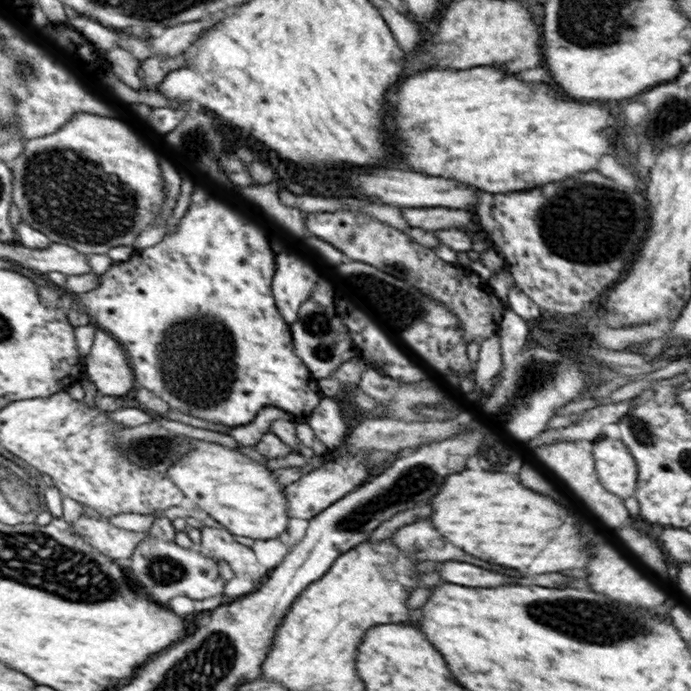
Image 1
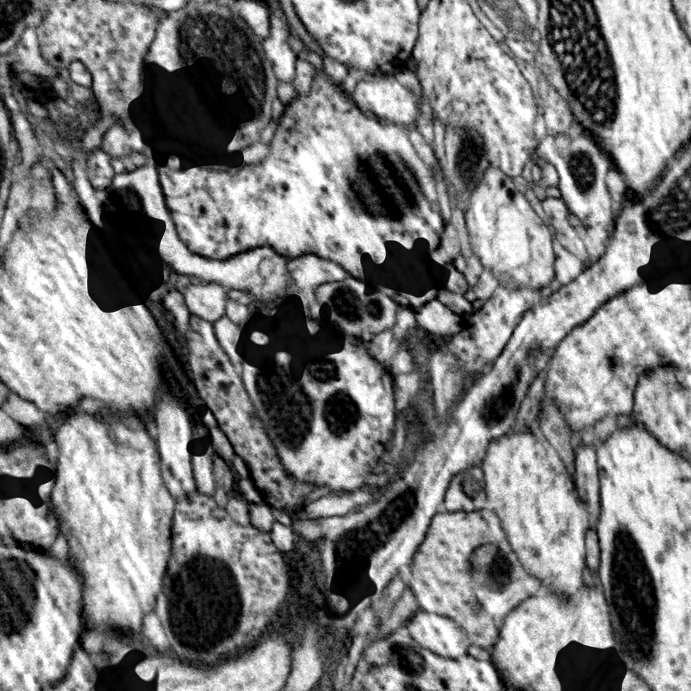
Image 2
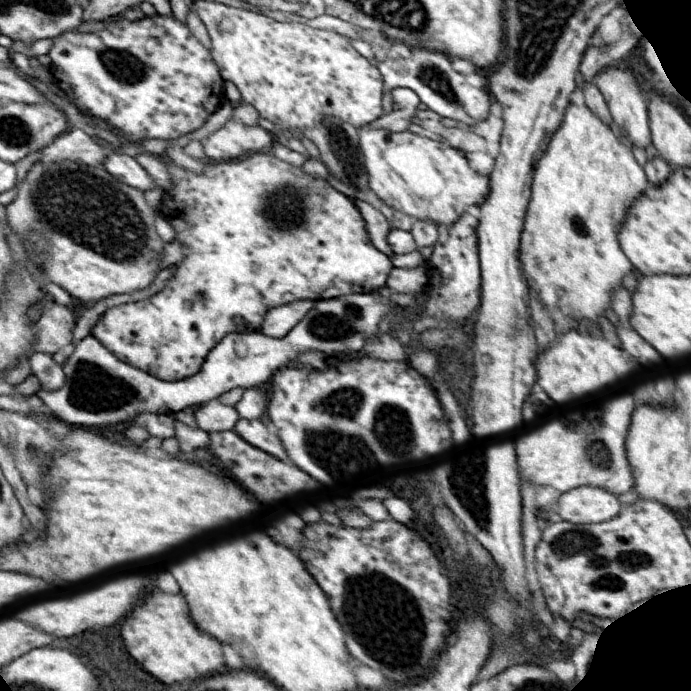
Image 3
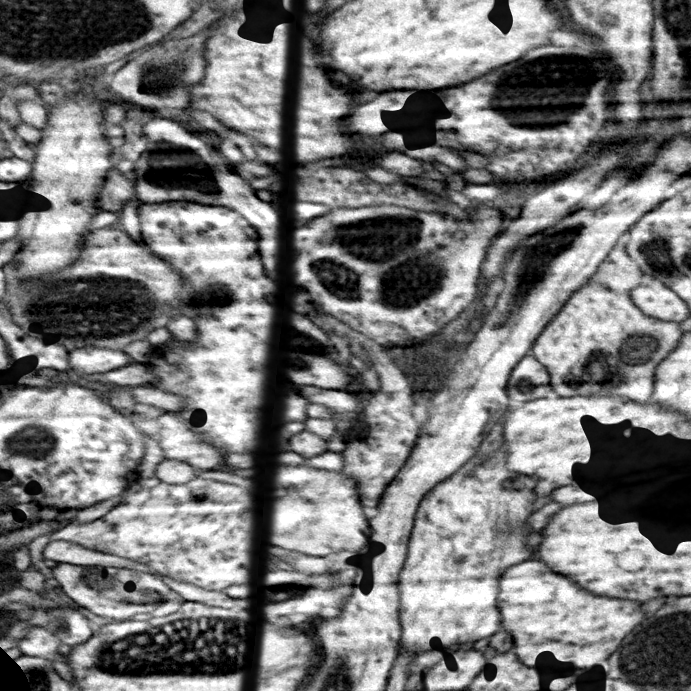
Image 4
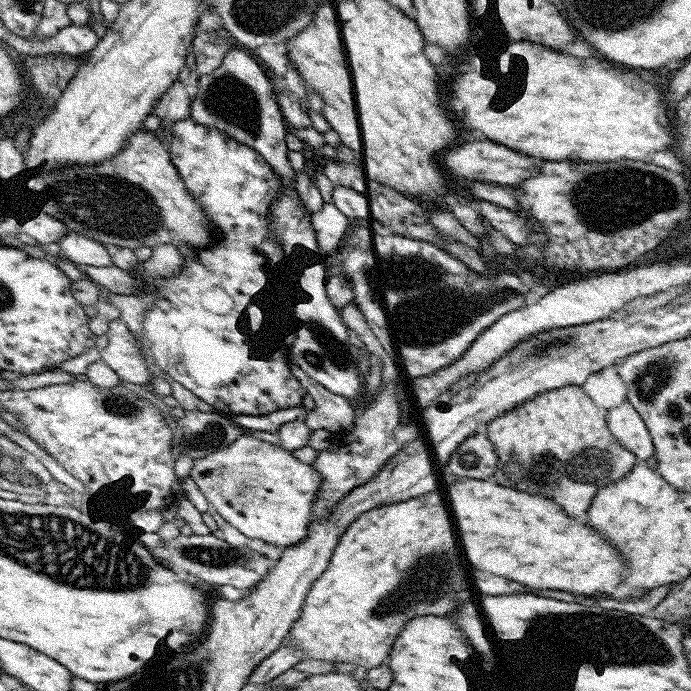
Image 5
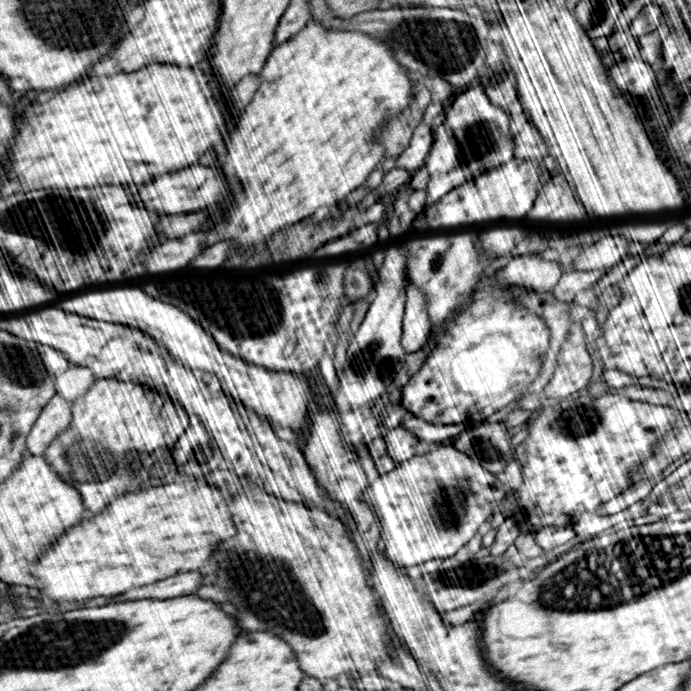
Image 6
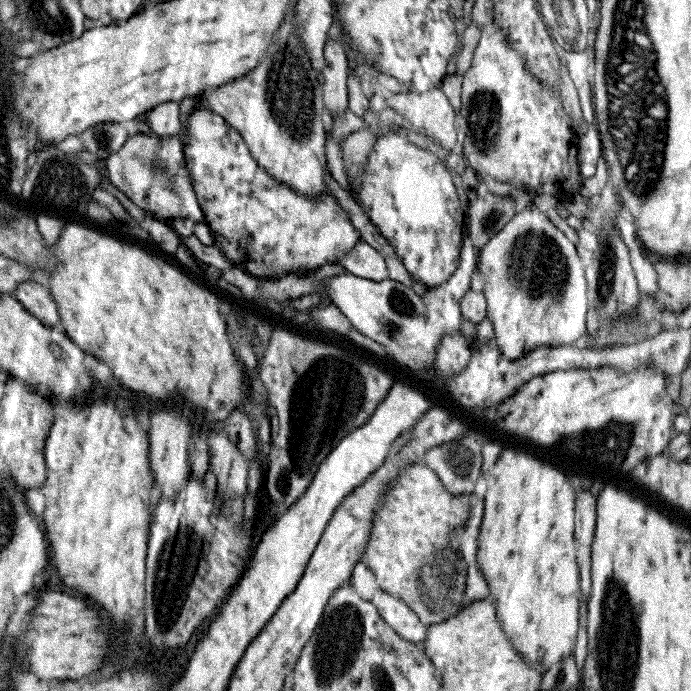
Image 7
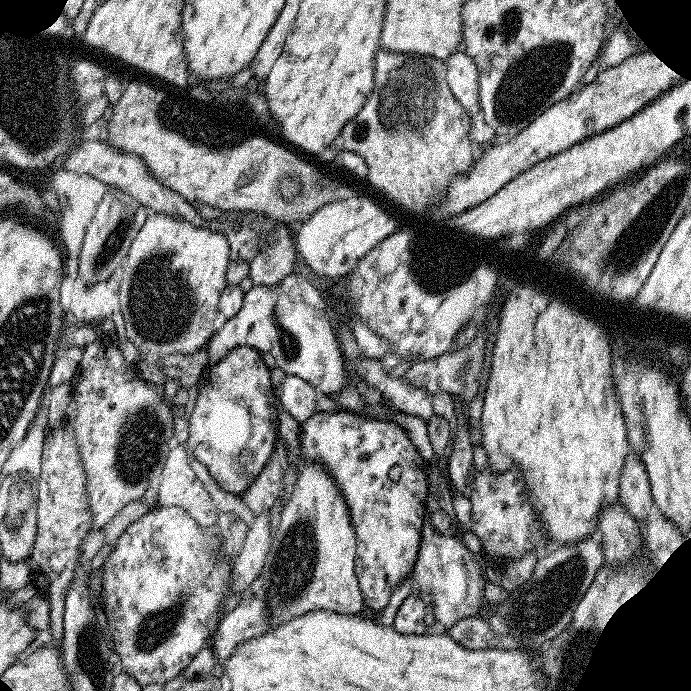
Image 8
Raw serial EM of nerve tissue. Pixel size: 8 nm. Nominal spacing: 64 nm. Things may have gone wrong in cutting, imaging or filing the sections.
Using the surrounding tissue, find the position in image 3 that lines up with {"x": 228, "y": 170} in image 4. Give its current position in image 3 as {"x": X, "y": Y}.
{"x": 142, "y": 415}

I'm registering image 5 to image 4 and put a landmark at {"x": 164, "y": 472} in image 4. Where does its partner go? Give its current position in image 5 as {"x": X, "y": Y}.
{"x": 93, "y": 372}

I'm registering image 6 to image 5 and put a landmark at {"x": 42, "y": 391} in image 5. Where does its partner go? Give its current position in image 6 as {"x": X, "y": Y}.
{"x": 657, "y": 408}

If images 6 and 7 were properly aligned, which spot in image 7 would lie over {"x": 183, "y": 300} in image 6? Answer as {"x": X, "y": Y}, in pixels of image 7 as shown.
{"x": 317, "y": 453}

